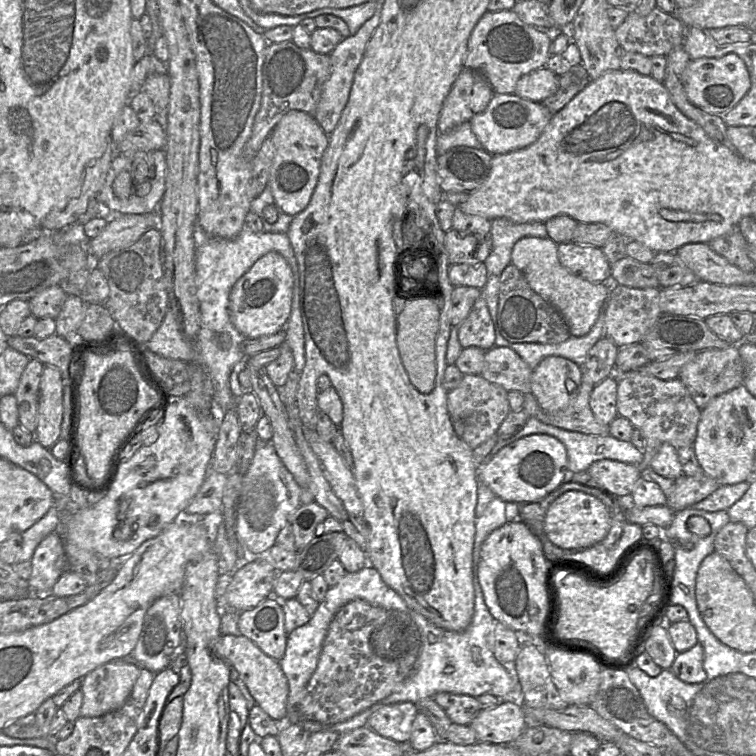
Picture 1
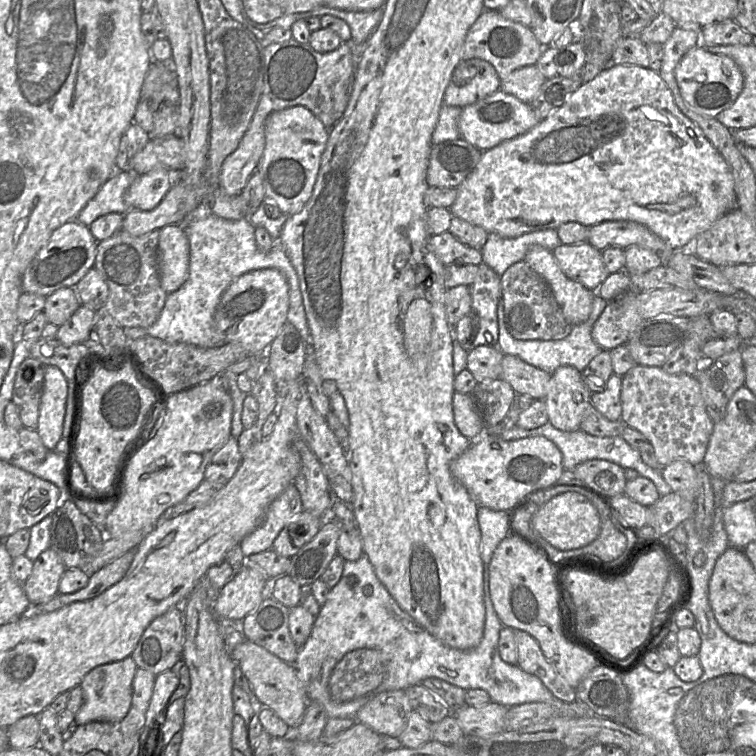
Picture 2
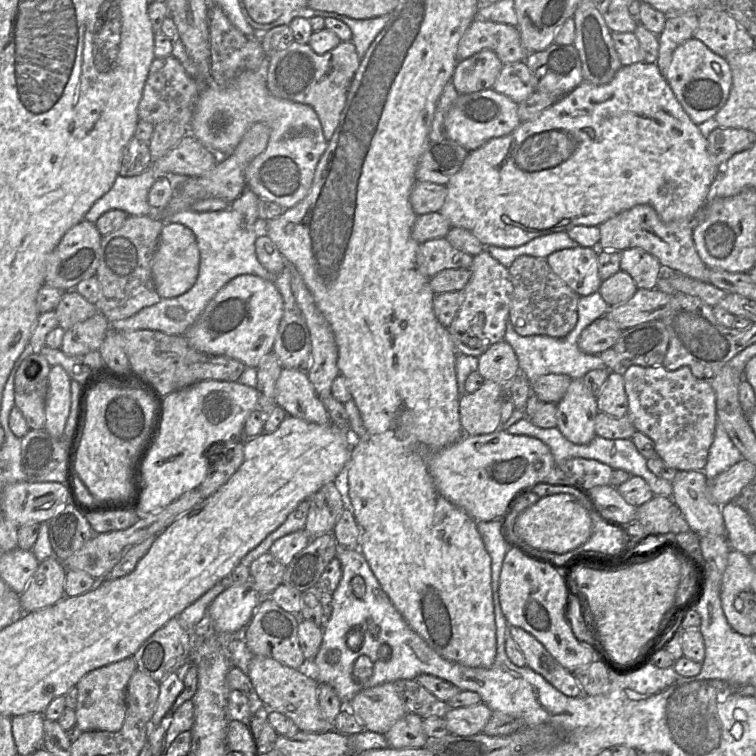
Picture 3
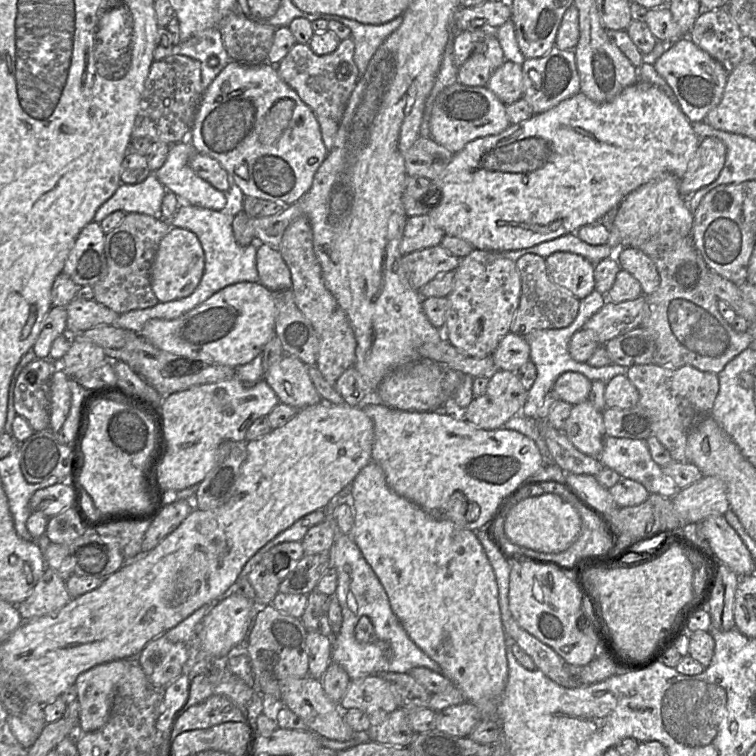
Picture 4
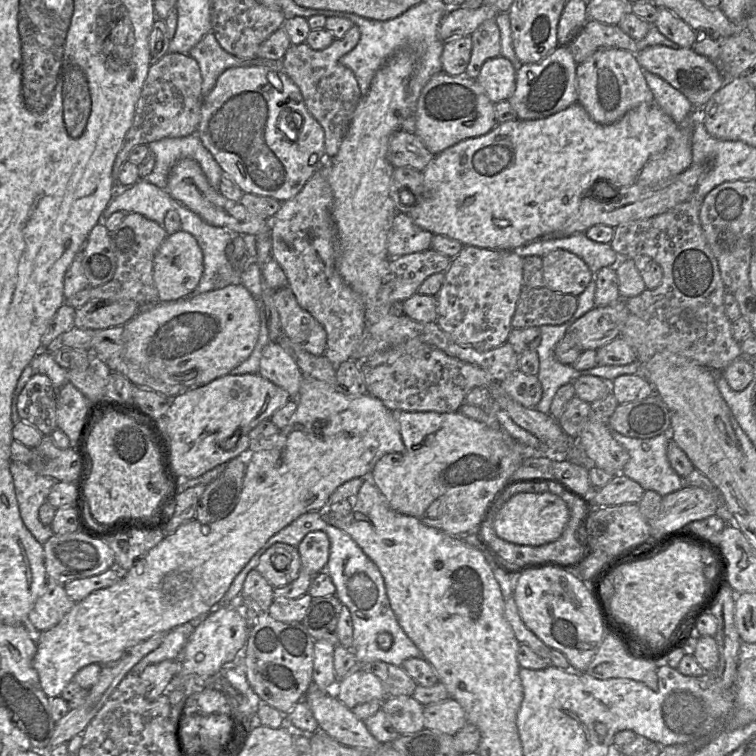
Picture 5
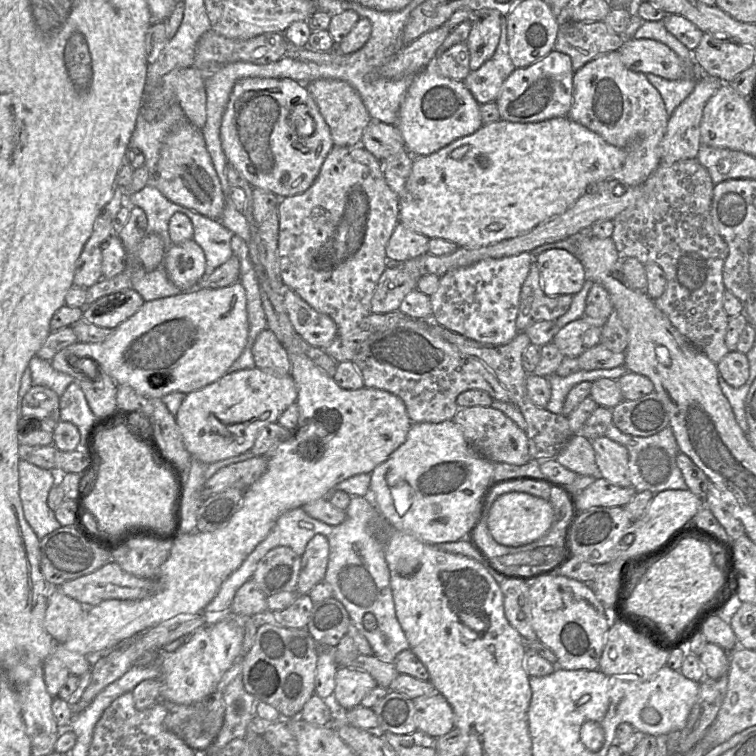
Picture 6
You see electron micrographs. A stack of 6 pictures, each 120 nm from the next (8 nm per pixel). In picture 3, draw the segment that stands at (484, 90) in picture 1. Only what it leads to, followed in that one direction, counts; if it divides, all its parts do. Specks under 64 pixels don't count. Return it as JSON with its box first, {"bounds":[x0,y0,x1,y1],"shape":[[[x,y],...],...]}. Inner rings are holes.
{"bounds":[451,49,503,94],"shape":[[[484,49],[467,59],[459,60],[451,81],[459,94],[491,89],[503,66],[495,52]]]}

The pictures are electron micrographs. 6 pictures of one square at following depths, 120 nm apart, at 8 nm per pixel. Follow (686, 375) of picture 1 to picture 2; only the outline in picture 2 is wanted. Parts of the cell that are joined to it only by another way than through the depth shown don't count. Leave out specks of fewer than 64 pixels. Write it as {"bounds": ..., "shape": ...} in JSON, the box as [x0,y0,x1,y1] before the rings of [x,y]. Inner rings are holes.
{"bounds":[695,349,745,421],"shape":[[[741,349],[719,357],[710,367],[695,375],[706,411],[711,420],[721,421],[734,393],[745,385]]]}

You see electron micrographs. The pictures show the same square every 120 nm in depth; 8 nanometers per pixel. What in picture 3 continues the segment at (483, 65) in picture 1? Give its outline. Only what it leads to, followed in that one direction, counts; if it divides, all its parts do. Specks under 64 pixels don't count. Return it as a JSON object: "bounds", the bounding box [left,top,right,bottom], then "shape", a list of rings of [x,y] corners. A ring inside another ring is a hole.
{"bounds":[459,19,528,65],"shape":[[[475,19],[459,43],[459,60],[484,49],[495,52],[503,65],[524,61],[528,55],[516,26]]]}

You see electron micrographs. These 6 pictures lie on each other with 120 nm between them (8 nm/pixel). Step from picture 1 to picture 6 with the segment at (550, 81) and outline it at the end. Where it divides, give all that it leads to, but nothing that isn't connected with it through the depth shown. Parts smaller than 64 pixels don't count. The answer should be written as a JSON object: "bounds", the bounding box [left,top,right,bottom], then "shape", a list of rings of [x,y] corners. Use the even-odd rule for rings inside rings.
{"bounds":[463,60,504,105],"shape":[[[488,60],[479,69],[470,71],[463,83],[481,105],[496,102],[504,80],[495,63]]]}

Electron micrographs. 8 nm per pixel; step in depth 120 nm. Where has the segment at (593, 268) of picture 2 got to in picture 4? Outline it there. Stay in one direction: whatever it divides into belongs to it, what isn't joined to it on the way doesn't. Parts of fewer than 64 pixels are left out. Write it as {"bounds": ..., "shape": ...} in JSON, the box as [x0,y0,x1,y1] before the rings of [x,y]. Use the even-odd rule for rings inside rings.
{"bounds":[546,251,595,300],"shape":[[[558,251],[546,259],[549,278],[579,300],[595,289],[595,264],[581,255]]]}

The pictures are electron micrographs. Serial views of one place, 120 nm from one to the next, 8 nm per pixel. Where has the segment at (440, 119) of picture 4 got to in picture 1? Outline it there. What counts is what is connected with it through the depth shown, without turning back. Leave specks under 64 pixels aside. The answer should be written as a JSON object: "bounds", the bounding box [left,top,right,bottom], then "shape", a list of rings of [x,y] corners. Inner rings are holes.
{"bounds":[469,94,552,155],"shape":[[[494,94],[486,109],[469,121],[472,131],[491,155],[501,155],[533,144],[551,120],[552,114],[543,103],[533,102],[515,94]]]}

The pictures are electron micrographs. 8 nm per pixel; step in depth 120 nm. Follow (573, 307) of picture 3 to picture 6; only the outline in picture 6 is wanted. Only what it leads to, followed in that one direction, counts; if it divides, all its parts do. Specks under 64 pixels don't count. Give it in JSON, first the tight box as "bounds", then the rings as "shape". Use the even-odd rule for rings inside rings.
{"bounds":[516,260,573,331],"shape":[[[534,260],[525,279],[519,299],[519,309],[516,318],[518,331],[538,321],[555,320],[565,314],[572,303],[573,295],[547,295],[541,284],[540,271]]]}

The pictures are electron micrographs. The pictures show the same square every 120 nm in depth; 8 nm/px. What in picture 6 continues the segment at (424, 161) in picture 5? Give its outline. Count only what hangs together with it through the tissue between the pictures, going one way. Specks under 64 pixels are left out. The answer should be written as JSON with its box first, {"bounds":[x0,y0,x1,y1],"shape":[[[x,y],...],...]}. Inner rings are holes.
{"bounds":[361,120,406,161],"shape":[[[372,120],[365,128],[361,145],[379,161],[406,150],[402,135],[396,125]]]}

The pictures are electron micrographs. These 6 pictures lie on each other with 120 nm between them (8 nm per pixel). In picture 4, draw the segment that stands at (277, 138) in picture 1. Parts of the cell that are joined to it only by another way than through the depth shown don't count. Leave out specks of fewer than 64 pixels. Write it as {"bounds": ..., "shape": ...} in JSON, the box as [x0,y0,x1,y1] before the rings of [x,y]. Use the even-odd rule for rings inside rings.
{"bounds":[187,60,328,206],"shape":[[[232,60],[228,63],[222,71],[215,77],[211,84],[205,89],[199,107],[197,109],[191,132],[187,139],[192,143],[197,152],[207,154],[211,158],[216,159],[228,174],[231,176],[232,182],[235,184],[236,192],[244,197],[254,197],[274,202],[284,202],[287,206],[290,206],[300,200],[311,188],[316,172],[326,159],[328,155],[328,149],[324,145],[320,124],[316,118],[312,109],[299,97],[297,92],[291,88],[278,74],[276,65],[272,65],[268,62],[260,64],[244,64]],[[280,100],[291,100],[293,102],[293,111],[289,123],[282,135],[271,145],[265,145],[260,142],[259,134],[264,122],[264,119],[269,110]]]}

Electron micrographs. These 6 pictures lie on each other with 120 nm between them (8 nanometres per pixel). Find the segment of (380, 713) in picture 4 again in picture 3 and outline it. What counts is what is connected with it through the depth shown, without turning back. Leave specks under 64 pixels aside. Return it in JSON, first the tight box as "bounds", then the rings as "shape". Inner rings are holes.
{"bounds":[345,682,406,734],"shape":[[[393,682],[384,683],[373,688],[360,691],[349,704],[345,704],[363,725],[364,730],[385,734],[392,726],[405,716],[406,708],[402,699],[395,689]]]}

